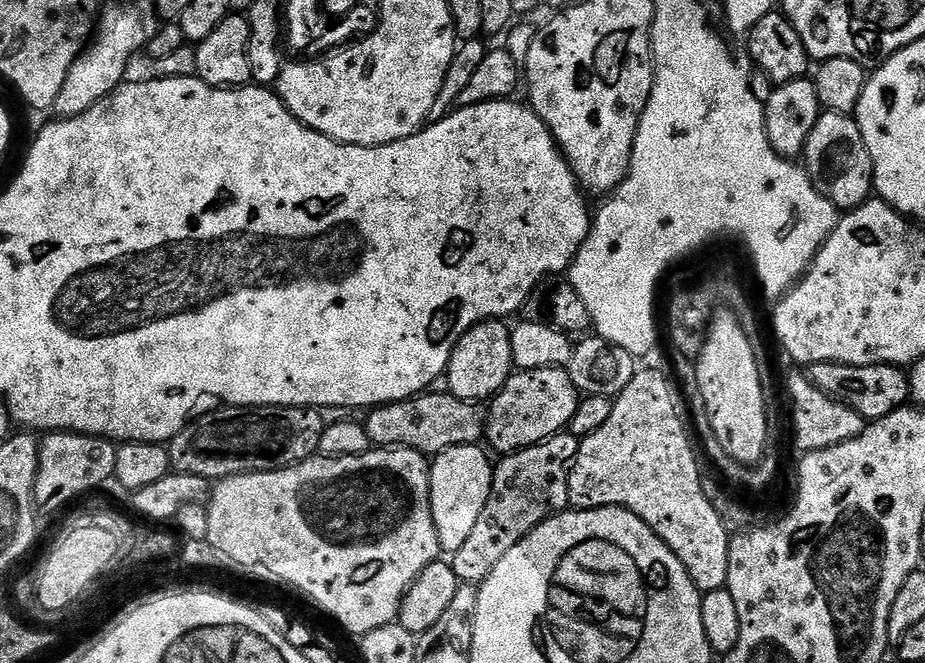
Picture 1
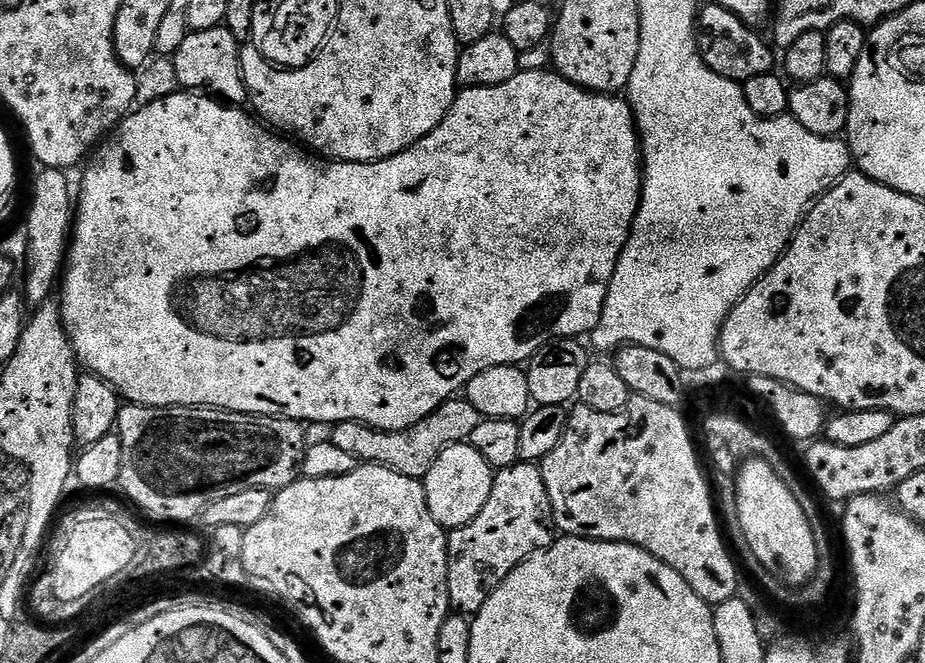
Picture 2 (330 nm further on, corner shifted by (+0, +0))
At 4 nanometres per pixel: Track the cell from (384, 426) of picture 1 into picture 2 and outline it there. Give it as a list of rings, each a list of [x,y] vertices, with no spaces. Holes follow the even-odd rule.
[[[453,398],[438,406],[438,410],[426,414],[422,422],[414,422],[414,426],[406,430],[384,432],[380,428],[371,428],[370,425],[360,424],[356,420],[344,420],[331,429],[330,438],[334,446],[354,454],[358,462],[380,464],[403,476],[423,481],[430,466],[438,462],[438,454],[442,454],[442,450],[471,441],[481,419],[478,410],[474,410],[474,406],[468,399]]]

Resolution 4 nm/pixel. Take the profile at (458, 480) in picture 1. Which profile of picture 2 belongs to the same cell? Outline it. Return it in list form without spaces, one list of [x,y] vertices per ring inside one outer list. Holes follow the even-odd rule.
[[[471,443],[455,444],[442,450],[442,454],[438,454],[438,462],[430,466],[422,481],[434,522],[441,524],[445,530],[474,522],[482,506],[486,506],[486,498],[490,498],[493,475],[494,469],[488,465],[486,458],[482,458],[482,454],[478,454],[478,450],[472,448]]]

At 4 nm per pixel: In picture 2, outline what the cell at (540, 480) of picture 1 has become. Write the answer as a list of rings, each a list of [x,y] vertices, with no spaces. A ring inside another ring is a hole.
[[[525,462],[499,469],[478,518],[448,532],[449,605],[460,614],[480,612],[486,598],[502,586],[505,578],[523,560],[549,548],[553,539],[552,507],[543,471],[535,463]]]

